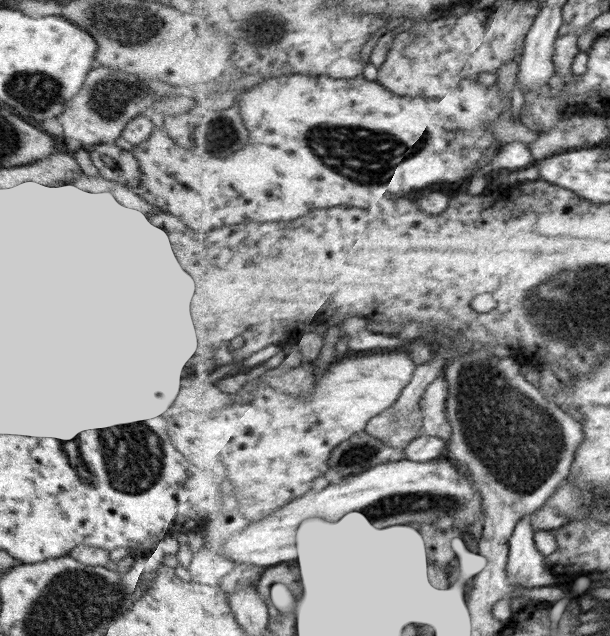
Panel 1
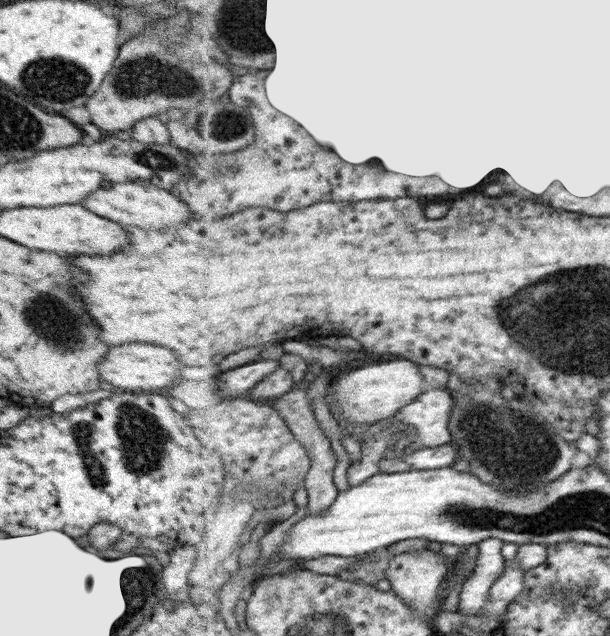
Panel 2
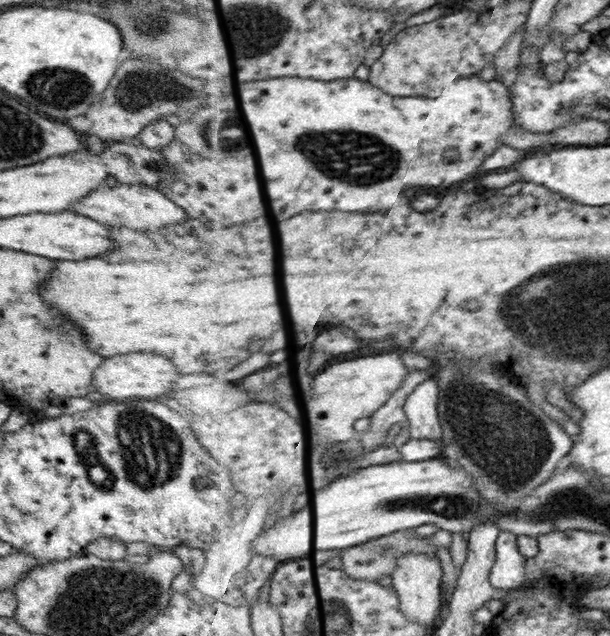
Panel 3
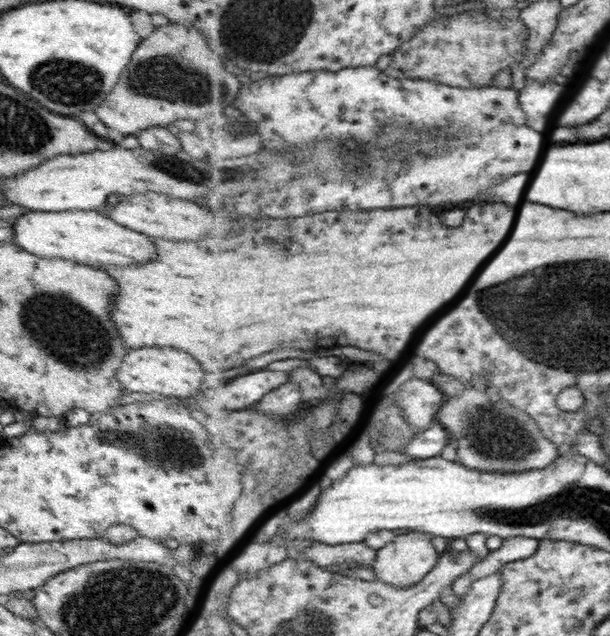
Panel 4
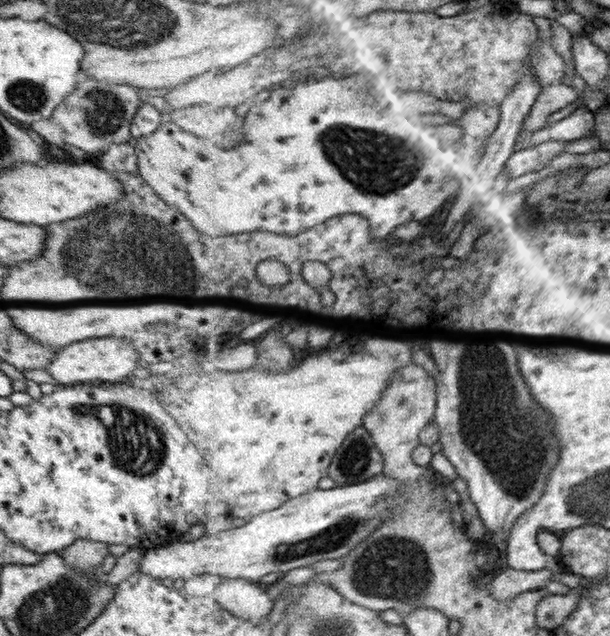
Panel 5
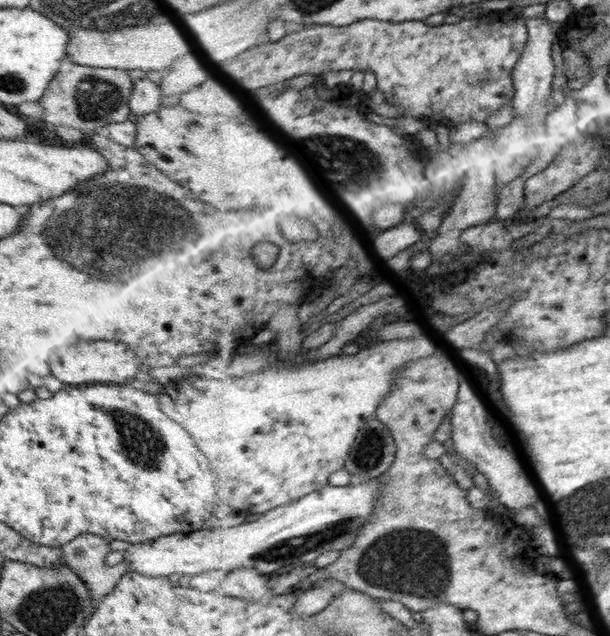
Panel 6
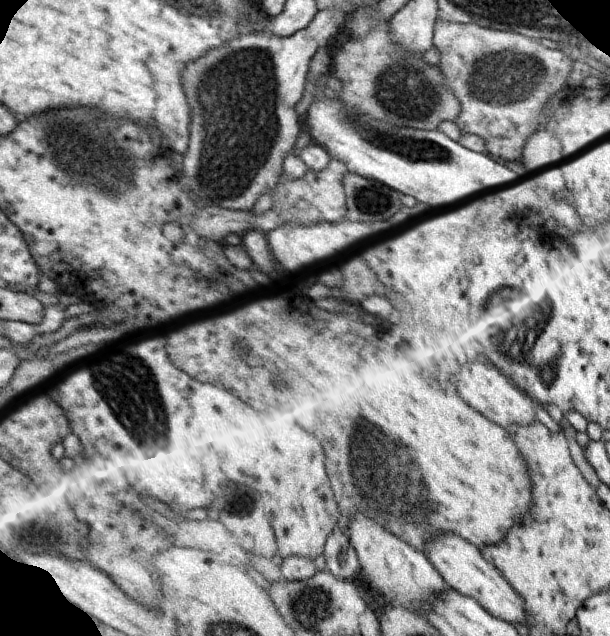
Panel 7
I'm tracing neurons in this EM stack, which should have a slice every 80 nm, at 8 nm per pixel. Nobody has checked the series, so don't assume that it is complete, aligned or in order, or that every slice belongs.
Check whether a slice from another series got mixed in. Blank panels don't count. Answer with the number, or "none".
none

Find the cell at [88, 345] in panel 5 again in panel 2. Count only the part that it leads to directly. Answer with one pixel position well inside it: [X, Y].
[138, 367]

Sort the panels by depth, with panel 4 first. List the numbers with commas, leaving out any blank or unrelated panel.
4, 2, 3, 1, 7, 5, 6

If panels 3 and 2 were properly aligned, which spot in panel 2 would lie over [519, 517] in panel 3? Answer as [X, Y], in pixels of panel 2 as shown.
[527, 525]

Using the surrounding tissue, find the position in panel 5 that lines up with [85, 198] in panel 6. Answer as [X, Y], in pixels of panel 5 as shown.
[88, 218]

